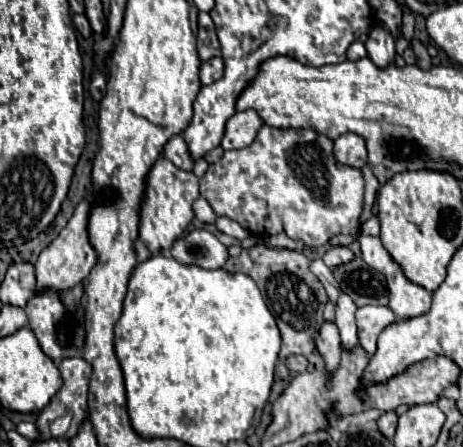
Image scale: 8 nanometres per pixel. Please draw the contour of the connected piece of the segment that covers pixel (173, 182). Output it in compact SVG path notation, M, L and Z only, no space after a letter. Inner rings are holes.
M160 158L152 166L146 184L146 198L140 210L140 240L148 244L148 250L152 254L160 250L170 250L174 240L182 236L182 232L194 218L192 202L196 198L198 198L198 178L194 172L184 172L166 158Z

